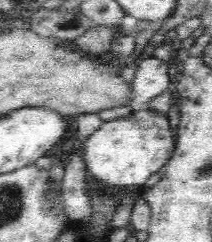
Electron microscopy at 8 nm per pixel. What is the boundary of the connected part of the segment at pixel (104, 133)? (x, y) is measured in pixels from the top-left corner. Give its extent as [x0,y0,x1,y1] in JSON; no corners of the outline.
[83,109,175,190]

